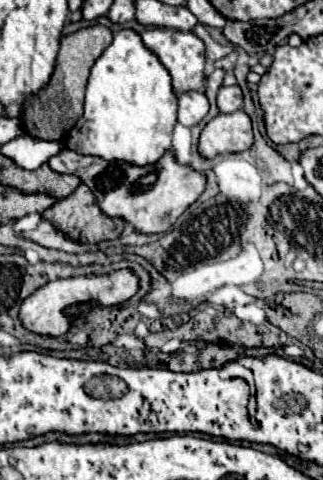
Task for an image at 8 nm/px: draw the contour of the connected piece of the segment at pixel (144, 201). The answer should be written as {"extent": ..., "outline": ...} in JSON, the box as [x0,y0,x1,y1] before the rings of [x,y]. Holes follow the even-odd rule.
{"extent":[47,148,205,234],"outline":[[[61,148],[61,152],[51,156],[47,164],[59,174],[77,176],[95,194],[99,210],[107,218],[121,218],[139,234],[167,232],[205,190],[205,176],[189,166],[177,164],[173,154],[165,154],[149,168],[133,168],[131,164],[107,162],[97,156],[77,156],[75,152],[69,152],[69,148]],[[147,174],[157,174],[157,180],[153,184],[141,184],[141,178]]]}

